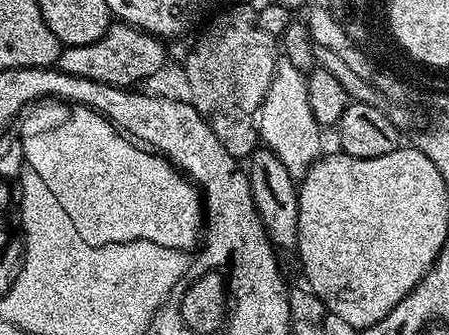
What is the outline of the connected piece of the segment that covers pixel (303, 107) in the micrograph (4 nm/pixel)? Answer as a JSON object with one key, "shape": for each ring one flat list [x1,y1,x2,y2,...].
{"shape":[[283,57,278,58,277,70,269,86,267,97,261,106,261,114,259,116,260,142,268,150,273,151,275,157,279,157,279,161,283,161,283,165,287,165,287,169,295,177,304,176,305,172,309,170,309,166,312,163,316,163,323,154,323,148,321,148,323,129,315,121,315,113,311,113,305,80,306,76,299,69,295,69,295,65,291,65,291,61,287,61]]}

